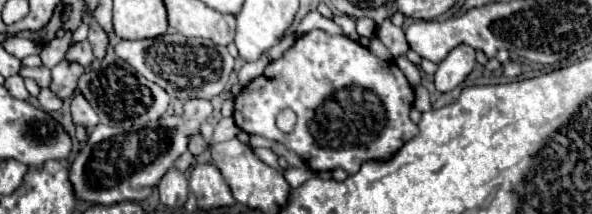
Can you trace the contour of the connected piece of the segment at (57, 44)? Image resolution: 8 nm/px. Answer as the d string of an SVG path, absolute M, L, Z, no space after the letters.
M65 34L63 38L53 38L51 42L47 42L43 46L43 52L41 52L41 60L47 68L53 68L55 64L61 62L61 58L65 56L67 48L71 44L71 34Z

